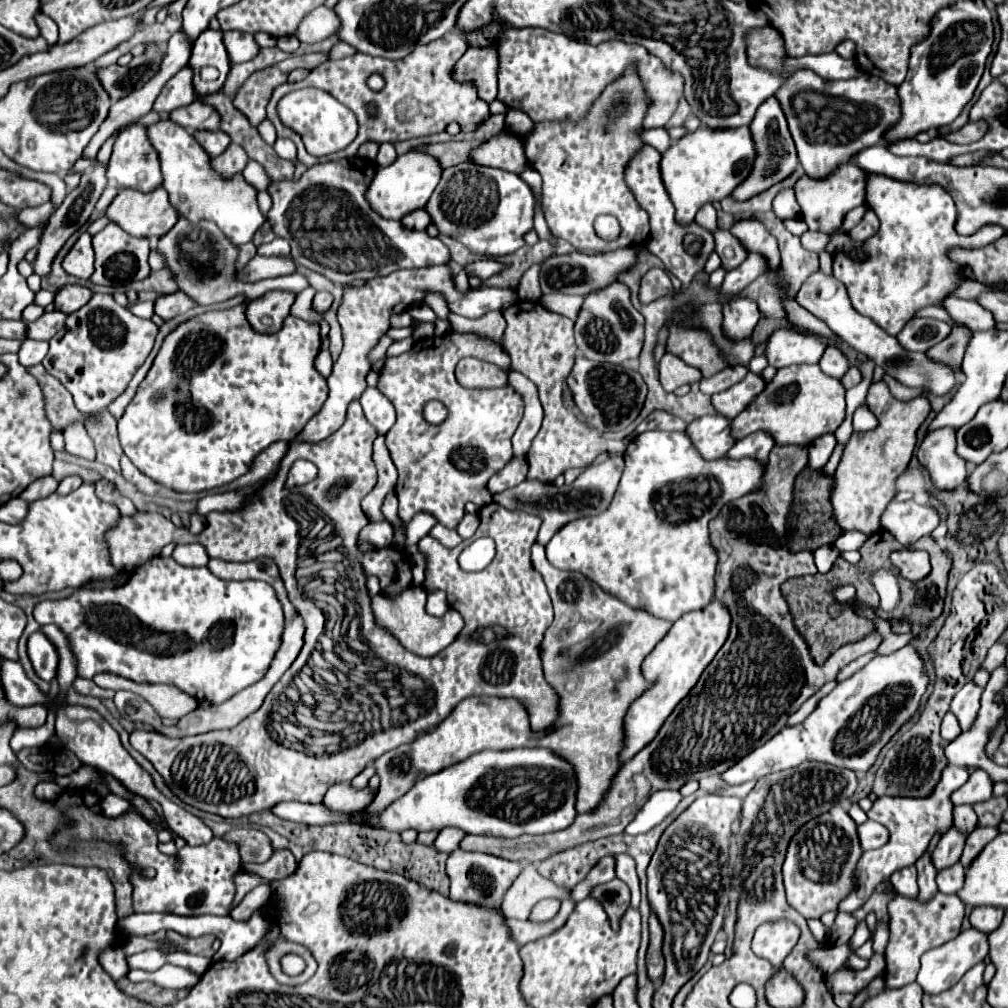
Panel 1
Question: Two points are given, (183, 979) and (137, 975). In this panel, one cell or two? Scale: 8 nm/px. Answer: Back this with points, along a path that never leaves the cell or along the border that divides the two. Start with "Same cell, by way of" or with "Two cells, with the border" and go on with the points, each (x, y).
Same cell, by way of (160, 977)

